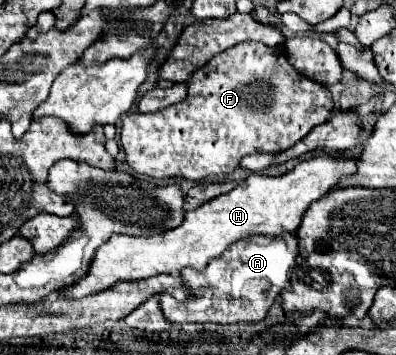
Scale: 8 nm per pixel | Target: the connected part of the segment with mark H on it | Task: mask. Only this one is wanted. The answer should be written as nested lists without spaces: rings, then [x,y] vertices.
[[[319,153],[317,157],[311,157],[307,161],[301,161],[299,165],[295,165],[293,171],[285,173],[285,175],[263,175],[263,173],[251,173],[245,181],[241,181],[233,191],[219,195],[215,199],[211,199],[209,203],[203,203],[191,211],[185,213],[185,221],[177,227],[177,229],[169,229],[165,233],[157,233],[153,237],[129,237],[129,235],[113,235],[107,243],[103,243],[103,247],[99,247],[99,251],[95,253],[95,259],[91,263],[91,271],[87,273],[87,279],[79,281],[75,287],[69,287],[67,291],[61,291],[65,297],[87,297],[99,291],[105,291],[109,287],[113,287],[117,281],[139,281],[139,279],[147,279],[147,277],[155,277],[161,273],[169,273],[169,275],[181,275],[181,269],[185,267],[193,267],[197,271],[201,271],[203,267],[207,267],[207,263],[215,257],[219,257],[231,243],[243,239],[243,237],[251,237],[251,235],[283,235],[283,231],[287,233],[295,233],[301,225],[303,213],[305,209],[321,199],[325,193],[329,193],[341,177],[353,175],[357,169],[357,155],[331,155],[331,153]]]

